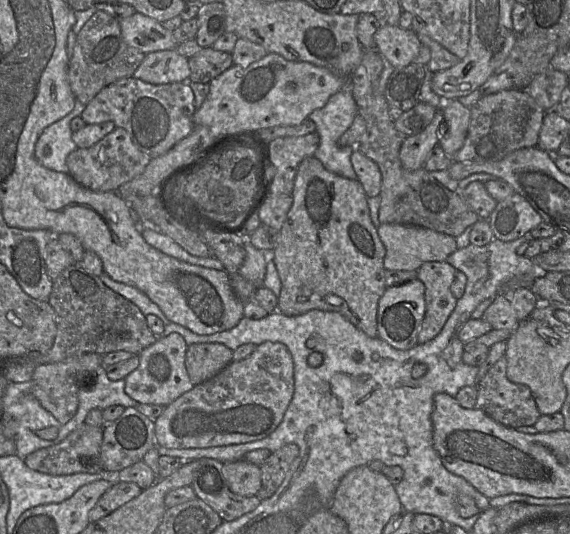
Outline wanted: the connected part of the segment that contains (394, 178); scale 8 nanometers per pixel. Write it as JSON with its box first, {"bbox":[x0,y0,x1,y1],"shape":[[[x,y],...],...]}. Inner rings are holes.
{"bbox":[350,50,480,238],"shape":[[[366,50],[350,76],[350,88],[358,114],[366,124],[366,131],[355,149],[374,161],[381,173],[379,222],[423,227],[457,238],[480,218],[459,192],[446,188],[425,168],[407,170],[403,167],[399,151],[407,136],[395,128],[395,121],[388,114],[389,105],[380,88],[380,75],[385,67],[388,66],[376,50]]]}

